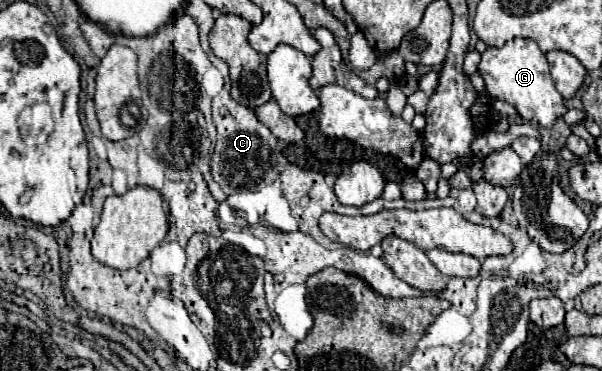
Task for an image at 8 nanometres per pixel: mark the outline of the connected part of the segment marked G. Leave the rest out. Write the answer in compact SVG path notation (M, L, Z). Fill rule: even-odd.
M518 37L510 39L502 47L488 47L478 63L478 73L484 79L488 95L506 101L518 111L522 119L536 121L540 127L552 127L556 119L568 111L564 105L564 97L556 91L552 83L546 55L532 39Z

